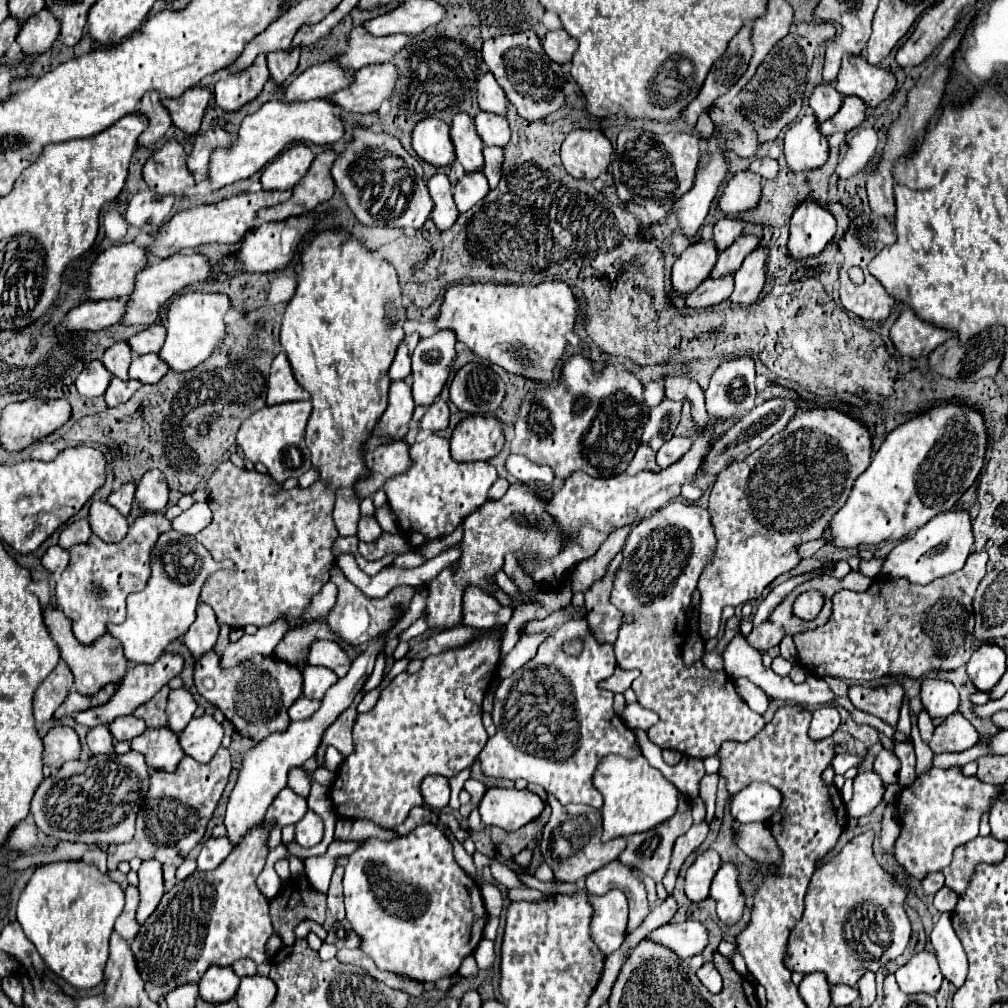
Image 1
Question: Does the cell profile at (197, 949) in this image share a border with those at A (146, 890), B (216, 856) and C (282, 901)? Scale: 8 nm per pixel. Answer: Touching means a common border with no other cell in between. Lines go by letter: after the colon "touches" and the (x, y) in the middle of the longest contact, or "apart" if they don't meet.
A: touches (154, 910)
B: touches (217, 865)
C: touches (271, 916)

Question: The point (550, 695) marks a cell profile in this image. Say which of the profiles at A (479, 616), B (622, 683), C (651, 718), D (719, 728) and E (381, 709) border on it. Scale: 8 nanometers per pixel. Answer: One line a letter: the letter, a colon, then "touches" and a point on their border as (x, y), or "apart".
A: apart
B: touches (605, 679)
C: touches (625, 723)
D: touches (614, 655)
E: touches (482, 748)

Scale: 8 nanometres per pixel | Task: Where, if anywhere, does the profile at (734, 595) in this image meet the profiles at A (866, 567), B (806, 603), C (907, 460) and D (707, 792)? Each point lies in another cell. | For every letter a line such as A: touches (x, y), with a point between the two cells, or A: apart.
A: apart
B: apart
C: touches (848, 494)
D: apart

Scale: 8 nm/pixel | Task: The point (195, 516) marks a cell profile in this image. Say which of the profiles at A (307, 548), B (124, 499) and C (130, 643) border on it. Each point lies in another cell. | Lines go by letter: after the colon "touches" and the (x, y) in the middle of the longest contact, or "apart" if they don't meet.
A: touches (211, 519)
B: apart
C: touches (182, 533)

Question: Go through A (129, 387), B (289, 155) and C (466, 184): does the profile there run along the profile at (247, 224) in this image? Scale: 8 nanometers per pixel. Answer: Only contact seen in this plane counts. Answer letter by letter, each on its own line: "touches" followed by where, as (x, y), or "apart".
A: apart
B: touches (276, 190)
C: apart

